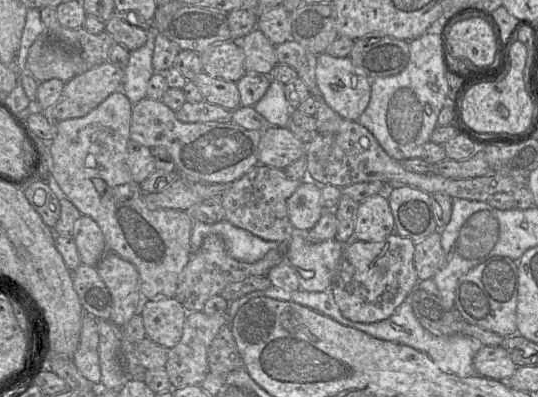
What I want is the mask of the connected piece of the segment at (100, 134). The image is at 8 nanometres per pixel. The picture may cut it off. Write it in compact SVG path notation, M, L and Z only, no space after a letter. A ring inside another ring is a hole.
M116 91L86 116L53 122L56 136L50 142L51 176L80 213L91 217L98 224L108 251L116 253L136 267L143 297L174 298L179 277L191 257L193 219L188 212L182 210L150 209L144 201L144 192L133 180L127 166L132 108L133 104L127 96L122 91Z

